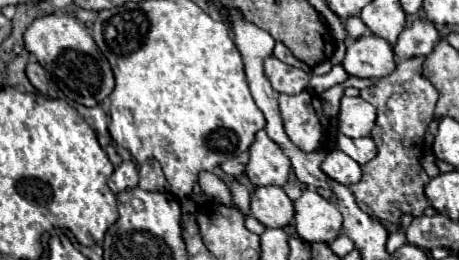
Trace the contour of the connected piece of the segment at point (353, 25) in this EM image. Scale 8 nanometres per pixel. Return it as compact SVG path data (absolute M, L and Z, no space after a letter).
M356 16L348 18L344 22L344 28L346 28L346 34L348 34L348 42L354 42L354 40L358 40L360 36L364 36L368 32L366 24L360 18L356 18Z

